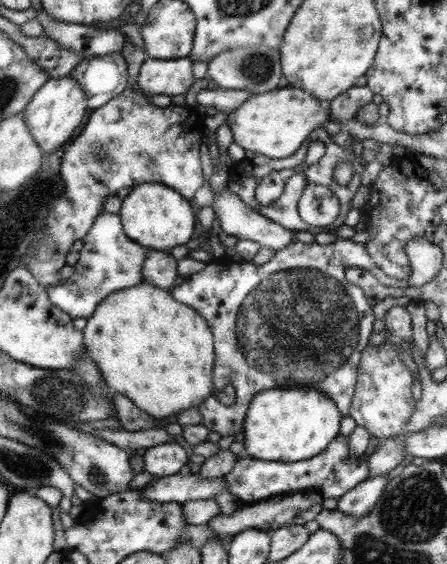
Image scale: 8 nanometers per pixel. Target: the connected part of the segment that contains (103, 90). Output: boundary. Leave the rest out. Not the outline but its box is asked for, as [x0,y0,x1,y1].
[69,51,128,110]

